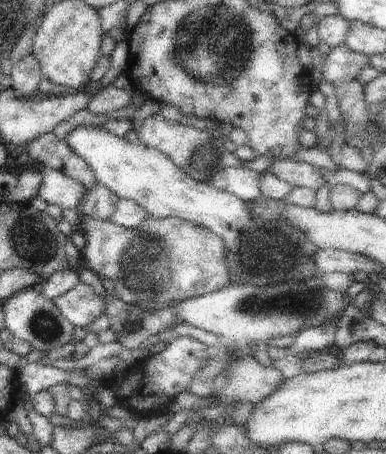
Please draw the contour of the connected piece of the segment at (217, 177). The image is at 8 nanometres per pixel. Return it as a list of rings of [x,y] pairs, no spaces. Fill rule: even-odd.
[[[233,167],[211,175],[204,183],[221,187],[223,191],[229,191],[231,195],[235,195],[240,199],[253,201],[262,197],[259,179],[261,179],[261,173],[257,173],[257,171],[244,167]]]

